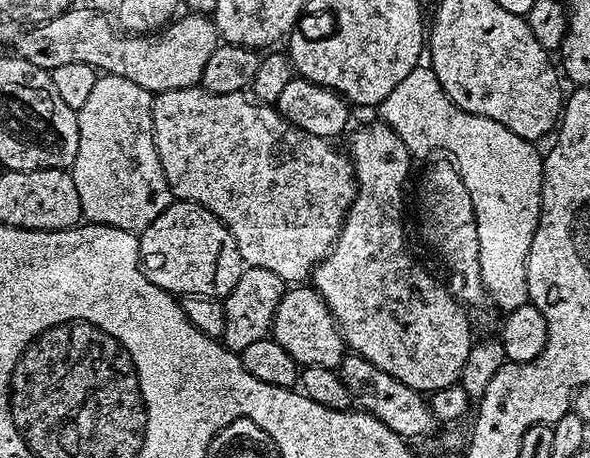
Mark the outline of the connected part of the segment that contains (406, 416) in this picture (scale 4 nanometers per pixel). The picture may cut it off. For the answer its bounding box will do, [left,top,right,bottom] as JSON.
[340,353,439,441]

